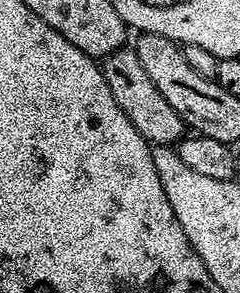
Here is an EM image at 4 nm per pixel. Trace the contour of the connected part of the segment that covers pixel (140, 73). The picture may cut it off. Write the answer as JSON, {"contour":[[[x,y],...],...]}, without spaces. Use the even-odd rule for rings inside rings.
{"contour":[[[121,49],[104,56],[102,60],[102,70],[106,77],[106,85],[110,85],[110,94],[114,96],[114,101],[118,101],[118,109],[130,117],[130,125],[142,133],[142,137],[147,139],[152,145],[176,145],[185,138],[186,128],[182,117],[166,105],[166,97],[154,89],[154,81],[142,69],[142,61],[138,61],[135,50]]]}

